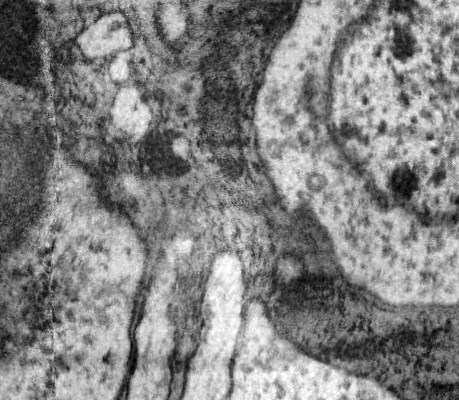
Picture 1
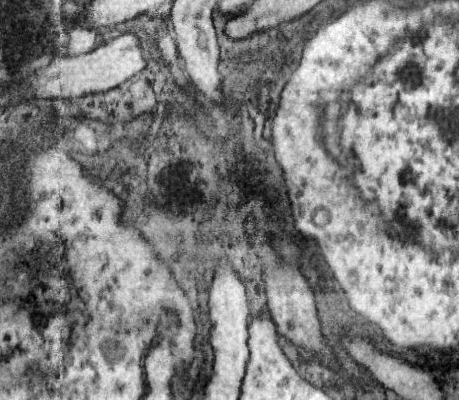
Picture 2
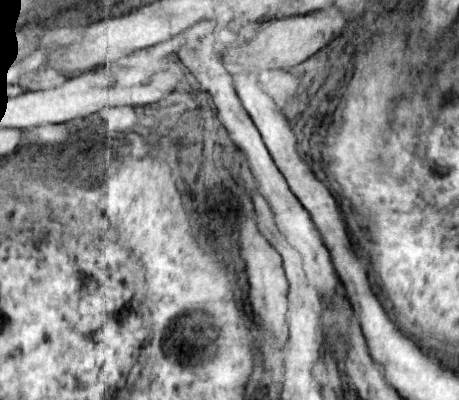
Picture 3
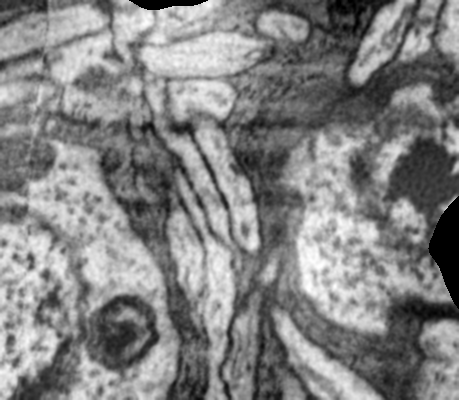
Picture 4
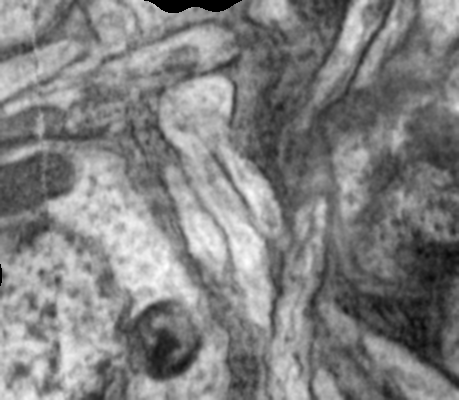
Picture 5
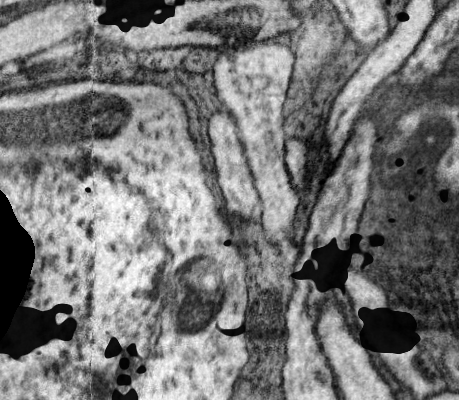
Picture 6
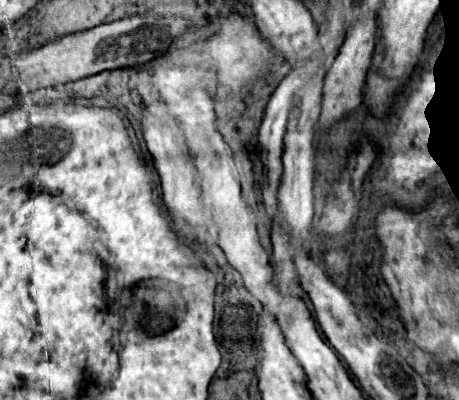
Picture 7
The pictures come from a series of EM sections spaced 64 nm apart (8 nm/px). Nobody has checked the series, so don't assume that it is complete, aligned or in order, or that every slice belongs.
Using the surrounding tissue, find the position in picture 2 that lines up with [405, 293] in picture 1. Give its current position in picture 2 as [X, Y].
[407, 337]

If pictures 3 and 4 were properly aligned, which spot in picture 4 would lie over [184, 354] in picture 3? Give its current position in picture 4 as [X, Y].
[110, 352]

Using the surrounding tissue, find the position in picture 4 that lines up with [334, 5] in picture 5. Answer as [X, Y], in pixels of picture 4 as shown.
[352, 33]

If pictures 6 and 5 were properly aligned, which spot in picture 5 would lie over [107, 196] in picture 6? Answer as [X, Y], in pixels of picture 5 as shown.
[65, 248]

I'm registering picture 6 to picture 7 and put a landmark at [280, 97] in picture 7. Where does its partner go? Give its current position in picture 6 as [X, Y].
[350, 91]

